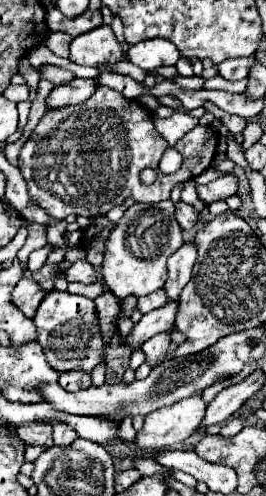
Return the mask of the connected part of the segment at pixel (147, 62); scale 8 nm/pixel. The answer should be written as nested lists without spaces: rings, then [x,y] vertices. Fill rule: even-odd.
[[[165,38],[139,42],[129,48],[129,62],[143,70],[155,70],[159,66],[175,66],[181,58],[177,46]]]

